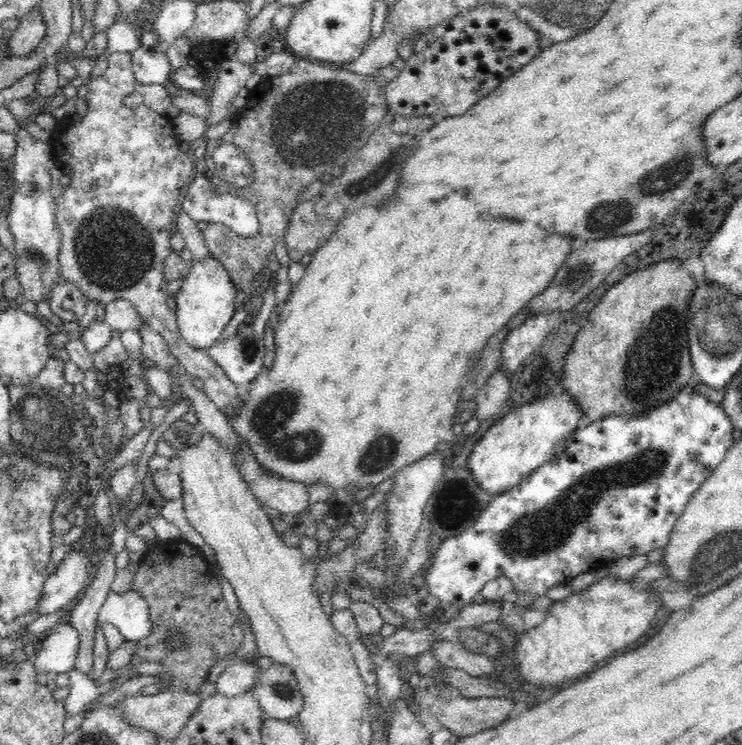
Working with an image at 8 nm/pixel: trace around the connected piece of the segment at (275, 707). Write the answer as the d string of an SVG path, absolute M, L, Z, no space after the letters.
M282 663L259 670L252 691L265 716L276 720L298 716L304 702L293 670Z

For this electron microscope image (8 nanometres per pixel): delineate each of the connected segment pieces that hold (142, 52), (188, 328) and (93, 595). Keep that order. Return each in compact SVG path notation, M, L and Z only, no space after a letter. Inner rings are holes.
M144 46L131 52L134 76L137 82L145 84L149 79L157 82L169 81L171 65L166 53L148 50Z
M212 257L204 258L190 270L176 299L177 326L184 341L192 348L206 350L218 342L237 311L237 293L228 271Z
M107 536L100 538L99 550L97 555L97 561L99 562L98 573L96 574L94 580L92 580L91 585L86 587L86 591L84 592L84 596L80 599L74 609L70 610L70 614L67 617L67 621L75 626L75 629L79 632L80 637L80 646L77 654L77 664L76 668L78 668L84 675L88 675L88 677L92 678L92 674L94 672L93 662L94 662L94 631L96 630L96 618L98 616L98 612L100 608L102 608L102 603L106 600L108 592L110 592L110 584L114 582L114 576L116 576L116 565L115 558L116 553L114 549L112 549L111 542L113 539Z

